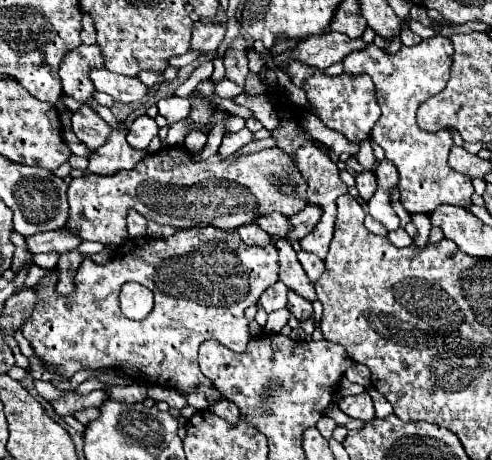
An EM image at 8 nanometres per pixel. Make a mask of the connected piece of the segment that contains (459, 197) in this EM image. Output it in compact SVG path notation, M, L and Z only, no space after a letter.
M435 35L431 39L421 41L415 47L401 47L397 53L389 55L383 49L369 45L365 51L351 53L345 57L345 73L367 73L375 83L377 103L381 107L381 119L373 127L373 141L385 151L385 157L397 167L399 171L399 191L401 191L401 205L409 213L433 213L439 205L469 205L473 195L471 179L463 173L453 171L447 165L449 149L453 147L453 139L449 131L423 131L417 125L417 109L423 101L437 95L445 89L449 71L451 71L451 57L453 45L447 37Z

